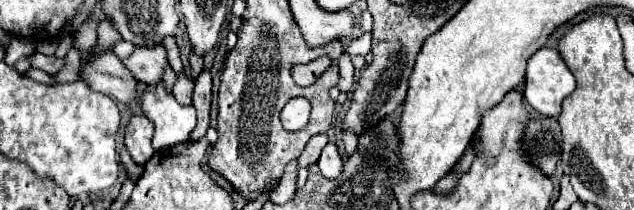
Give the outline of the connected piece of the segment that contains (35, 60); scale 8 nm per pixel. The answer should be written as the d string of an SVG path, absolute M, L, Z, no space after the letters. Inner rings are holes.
M40 52L30 54L28 60L30 60L32 68L40 68L40 70L44 70L48 74L56 74L64 66L64 60L58 60L54 56L46 56L46 54L40 54Z

